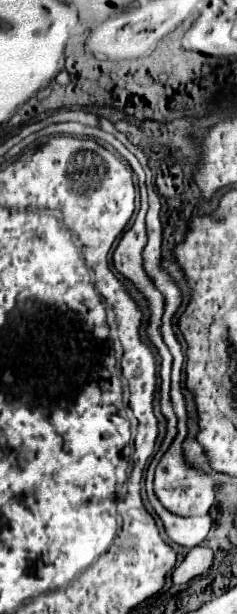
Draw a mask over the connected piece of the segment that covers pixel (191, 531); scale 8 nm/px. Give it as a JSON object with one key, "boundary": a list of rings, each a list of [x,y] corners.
{"boundary":[[[162,441],[160,449],[154,453],[154,457],[150,461],[150,467],[148,467],[148,473],[146,473],[148,501],[150,501],[152,509],[156,511],[156,515],[160,517],[160,521],[164,525],[164,531],[170,537],[170,541],[192,549],[192,547],[198,547],[204,541],[204,537],[208,535],[208,531],[212,527],[212,519],[208,515],[202,515],[202,517],[178,517],[178,515],[172,515],[170,511],[166,511],[160,505],[160,501],[156,499],[156,495],[152,491],[152,479],[154,479],[154,469],[156,469],[160,457],[164,455],[164,451],[166,451],[166,441]]]}

